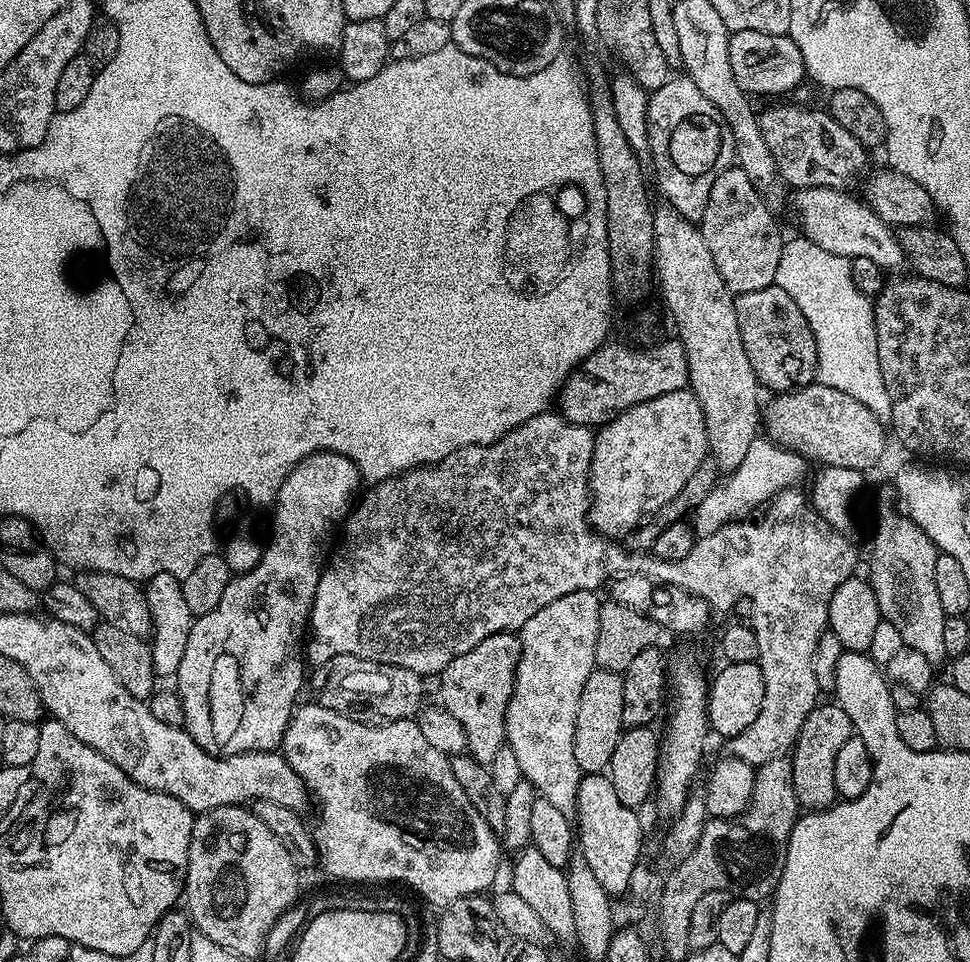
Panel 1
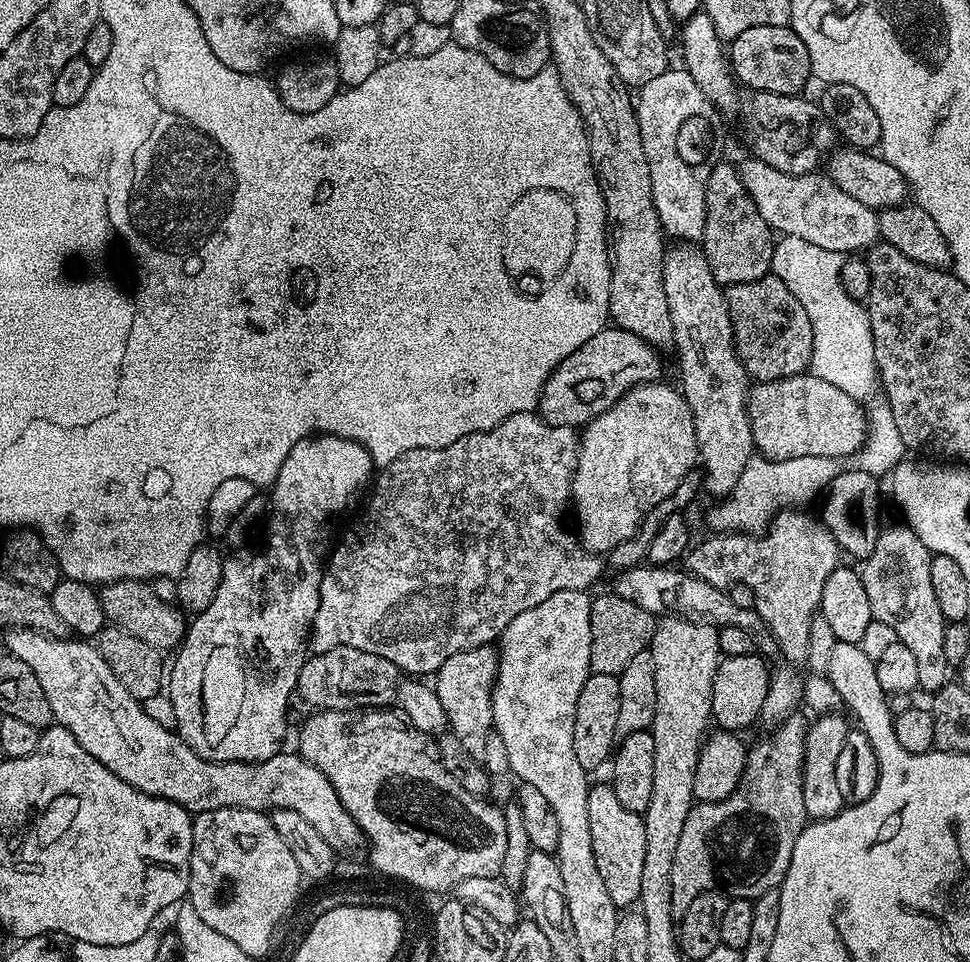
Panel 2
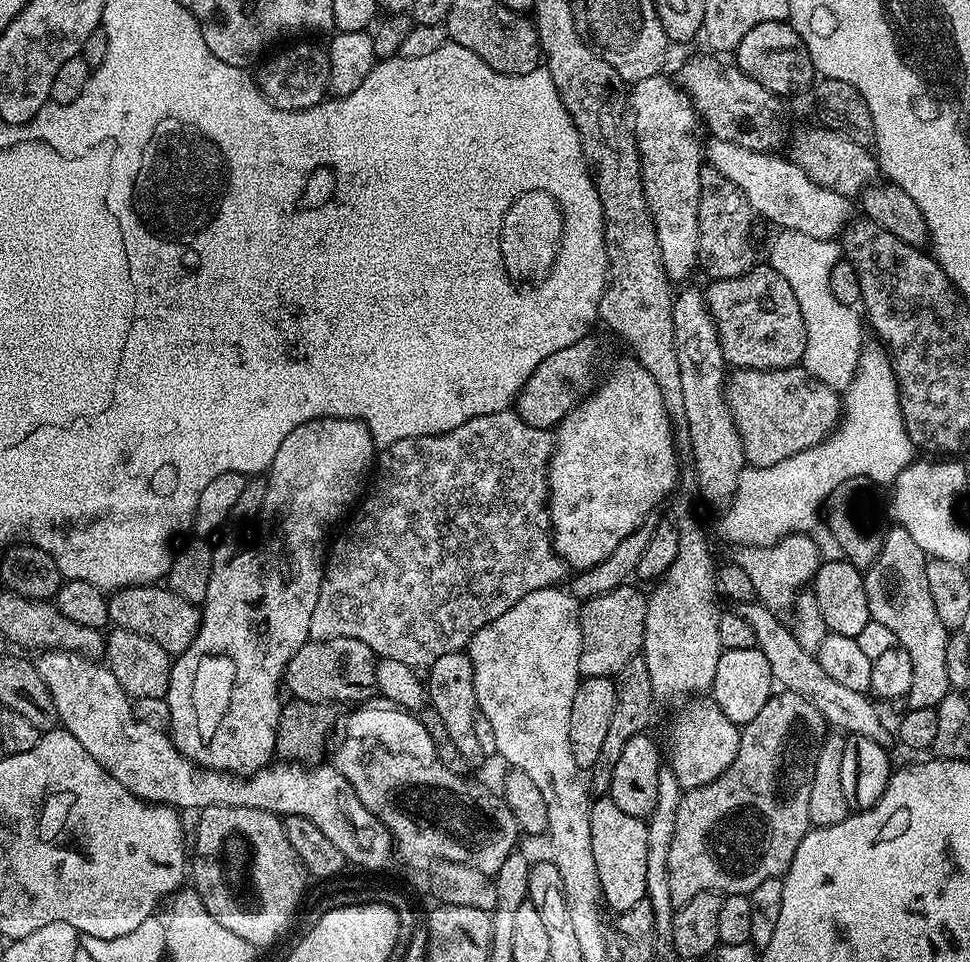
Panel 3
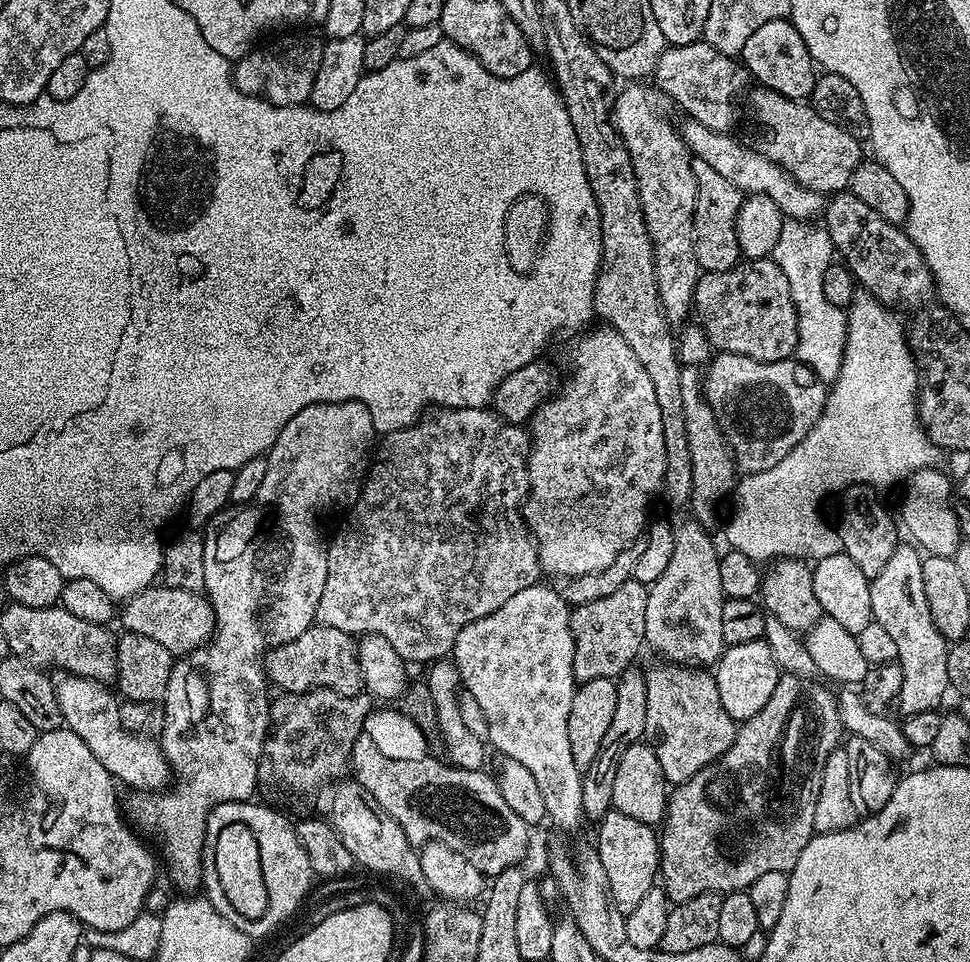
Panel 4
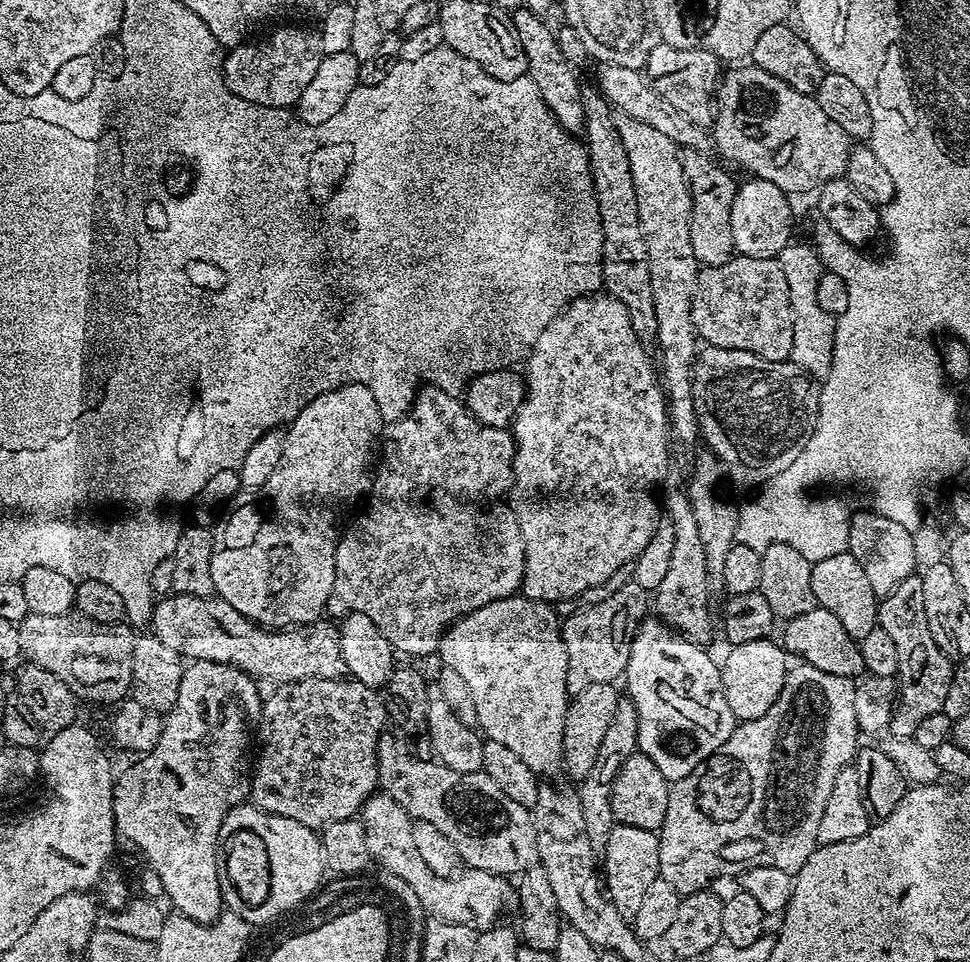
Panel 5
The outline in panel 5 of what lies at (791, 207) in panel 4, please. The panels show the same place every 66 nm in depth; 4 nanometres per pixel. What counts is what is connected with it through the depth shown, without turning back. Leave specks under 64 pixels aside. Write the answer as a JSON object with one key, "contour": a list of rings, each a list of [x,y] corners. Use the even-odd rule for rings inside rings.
{"contour":[[[600,64],[597,69],[596,84],[600,87],[599,95],[607,100],[617,113],[646,122],[646,126],[654,126],[654,130],[666,134],[666,138],[673,140],[681,149],[704,150],[709,147],[709,129],[702,124],[692,124],[690,118],[686,118],[686,114],[682,114],[682,110],[677,110],[671,102],[666,102],[666,98],[659,96],[641,69],[614,66],[613,64]]]}

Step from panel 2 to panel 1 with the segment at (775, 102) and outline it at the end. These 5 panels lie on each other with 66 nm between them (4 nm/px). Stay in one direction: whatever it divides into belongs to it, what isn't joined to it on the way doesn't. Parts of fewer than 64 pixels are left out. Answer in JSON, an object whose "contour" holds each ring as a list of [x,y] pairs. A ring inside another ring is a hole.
{"contour":[[[768,108],[759,113],[758,121],[762,130],[762,138],[766,140],[766,146],[770,154],[776,159],[779,175],[784,176],[788,184],[793,184],[793,189],[802,188],[837,188],[847,189],[847,184],[855,178],[856,172],[860,172],[867,162],[869,153],[864,145],[858,142],[852,134],[842,130],[838,122],[827,111],[814,112],[808,108]]]}

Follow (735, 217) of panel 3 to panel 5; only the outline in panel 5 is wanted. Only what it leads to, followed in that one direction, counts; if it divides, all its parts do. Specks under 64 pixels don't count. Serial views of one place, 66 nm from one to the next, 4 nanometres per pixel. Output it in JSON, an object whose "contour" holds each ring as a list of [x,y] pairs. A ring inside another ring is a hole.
{"contour":[[[686,148],[680,153],[682,170],[688,179],[688,189],[692,205],[690,206],[690,246],[694,246],[694,258],[697,265],[721,264],[736,252],[734,230],[730,230],[730,210],[738,187],[729,169],[723,163],[715,164],[707,151],[698,148]]]}

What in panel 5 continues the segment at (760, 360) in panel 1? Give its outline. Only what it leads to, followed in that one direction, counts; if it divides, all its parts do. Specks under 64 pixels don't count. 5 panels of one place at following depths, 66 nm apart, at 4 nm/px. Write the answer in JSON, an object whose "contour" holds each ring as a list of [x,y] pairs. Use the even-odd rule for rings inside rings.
{"contour":[[[734,254],[721,264],[701,267],[696,273],[692,317],[697,337],[705,345],[746,350],[770,362],[789,359],[793,345],[790,289],[777,259]]]}

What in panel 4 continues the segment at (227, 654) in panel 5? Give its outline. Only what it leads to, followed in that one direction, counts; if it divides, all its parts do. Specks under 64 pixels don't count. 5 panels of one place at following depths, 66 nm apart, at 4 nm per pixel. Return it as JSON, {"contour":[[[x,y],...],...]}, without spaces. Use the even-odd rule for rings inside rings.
{"contour":[[[150,586],[144,592],[135,593],[129,600],[123,601],[118,612],[118,620],[119,623],[124,623],[122,626],[124,632],[142,634],[142,638],[151,638],[153,642],[166,646],[166,650],[170,650],[180,658],[208,643],[216,634],[216,610],[212,606],[212,601],[200,592],[191,592],[181,588]],[[317,623],[298,638],[271,649],[263,661],[265,673],[273,685],[285,692],[313,692],[315,688],[329,688],[343,696],[361,695],[364,688],[359,650],[352,633],[334,630]]]}

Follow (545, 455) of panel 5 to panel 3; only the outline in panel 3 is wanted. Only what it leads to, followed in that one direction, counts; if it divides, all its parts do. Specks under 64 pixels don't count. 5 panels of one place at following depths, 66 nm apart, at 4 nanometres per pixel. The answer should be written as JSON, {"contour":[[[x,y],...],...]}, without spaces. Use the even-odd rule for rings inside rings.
{"contour":[[[629,362],[620,364],[613,370],[612,376],[605,375],[602,383],[593,391],[592,395],[585,396],[584,401],[575,408],[570,415],[560,421],[554,432],[554,447],[552,449],[552,460],[548,464],[548,498],[546,511],[550,517],[550,535],[556,545],[556,553],[564,560],[565,565],[576,567],[576,570],[583,570],[602,562],[618,547],[618,542],[626,538],[626,534],[634,534],[649,519],[648,515],[667,501],[673,495],[678,484],[678,475],[681,465],[678,463],[676,442],[672,438],[672,422],[668,418],[666,406],[662,400],[662,390],[658,390],[658,382],[646,374],[646,370],[640,364]]]}

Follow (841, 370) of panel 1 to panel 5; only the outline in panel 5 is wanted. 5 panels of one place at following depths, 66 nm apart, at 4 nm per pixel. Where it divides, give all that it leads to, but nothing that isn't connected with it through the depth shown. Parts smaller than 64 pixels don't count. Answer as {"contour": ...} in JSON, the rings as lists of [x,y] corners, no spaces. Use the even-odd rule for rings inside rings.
{"contour":[[[789,241],[777,257],[782,272],[786,274],[786,284],[790,289],[790,310],[793,315],[793,345],[789,359],[807,372],[813,379],[823,380],[832,365],[833,342],[836,333],[836,319],[827,314],[815,297],[818,278],[824,271],[815,247],[807,241]]]}

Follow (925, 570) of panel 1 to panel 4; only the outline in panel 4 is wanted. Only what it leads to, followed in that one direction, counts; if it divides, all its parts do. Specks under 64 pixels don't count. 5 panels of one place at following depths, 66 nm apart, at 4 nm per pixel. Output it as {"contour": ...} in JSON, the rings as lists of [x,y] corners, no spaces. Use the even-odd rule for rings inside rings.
{"contour":[[[897,547],[877,576],[871,577],[870,606],[873,621],[884,627],[898,646],[896,660],[902,670],[902,690],[898,697],[901,717],[937,711],[950,691],[948,683],[949,641],[934,626],[930,605],[926,602],[926,585],[922,582],[921,553],[915,547]]]}

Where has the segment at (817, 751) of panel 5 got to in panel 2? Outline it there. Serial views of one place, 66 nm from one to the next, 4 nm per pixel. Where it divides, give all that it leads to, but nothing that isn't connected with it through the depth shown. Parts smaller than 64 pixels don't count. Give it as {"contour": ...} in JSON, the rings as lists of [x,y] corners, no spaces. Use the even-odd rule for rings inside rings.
{"contour":[[[793,714],[780,721],[771,729],[772,736],[765,740],[760,740],[756,745],[747,749],[748,761],[744,764],[744,773],[742,774],[736,791],[731,792],[725,800],[709,800],[707,802],[693,803],[690,814],[686,818],[686,824],[682,826],[682,834],[678,838],[678,850],[674,850],[674,870],[670,878],[670,902],[672,903],[672,915],[679,918],[686,914],[686,906],[698,898],[698,894],[703,892],[721,891],[729,897],[738,900],[750,900],[755,902],[759,896],[767,892],[777,891],[780,883],[784,881],[786,870],[790,866],[790,858],[794,852],[794,842],[798,842],[798,834],[809,823],[806,814],[806,802],[802,802],[802,774],[804,773],[804,747],[806,746],[806,734],[808,733],[809,721],[803,720],[800,714]]]}

